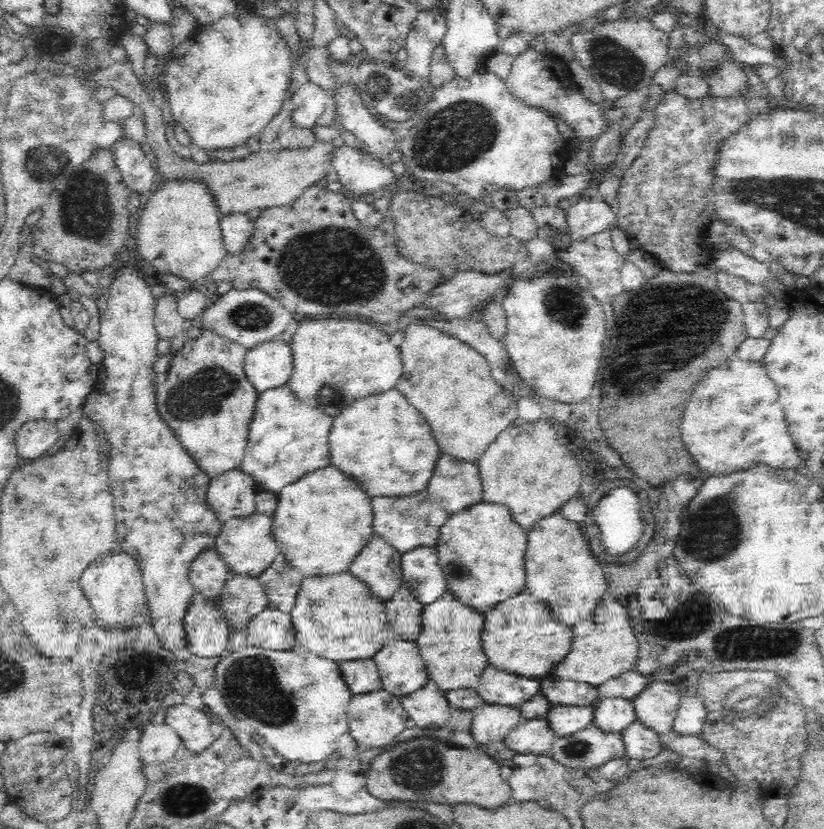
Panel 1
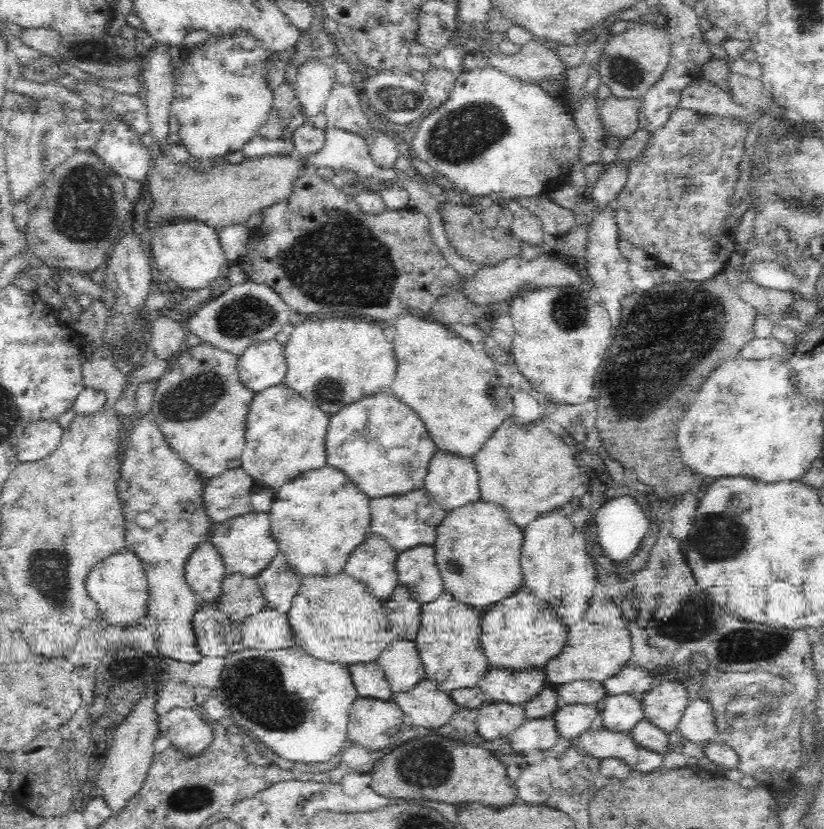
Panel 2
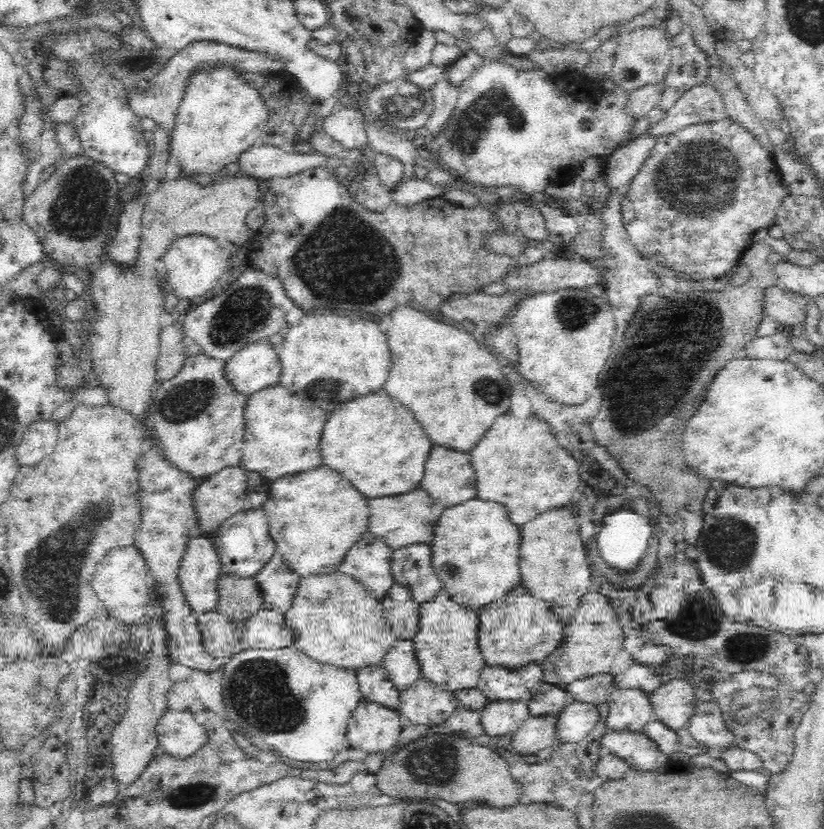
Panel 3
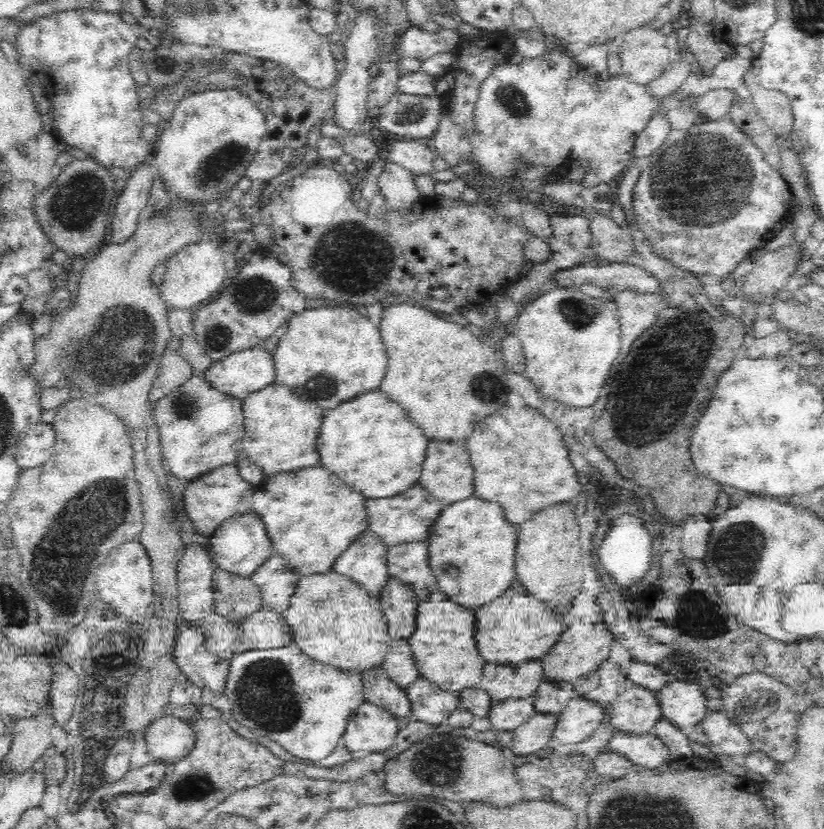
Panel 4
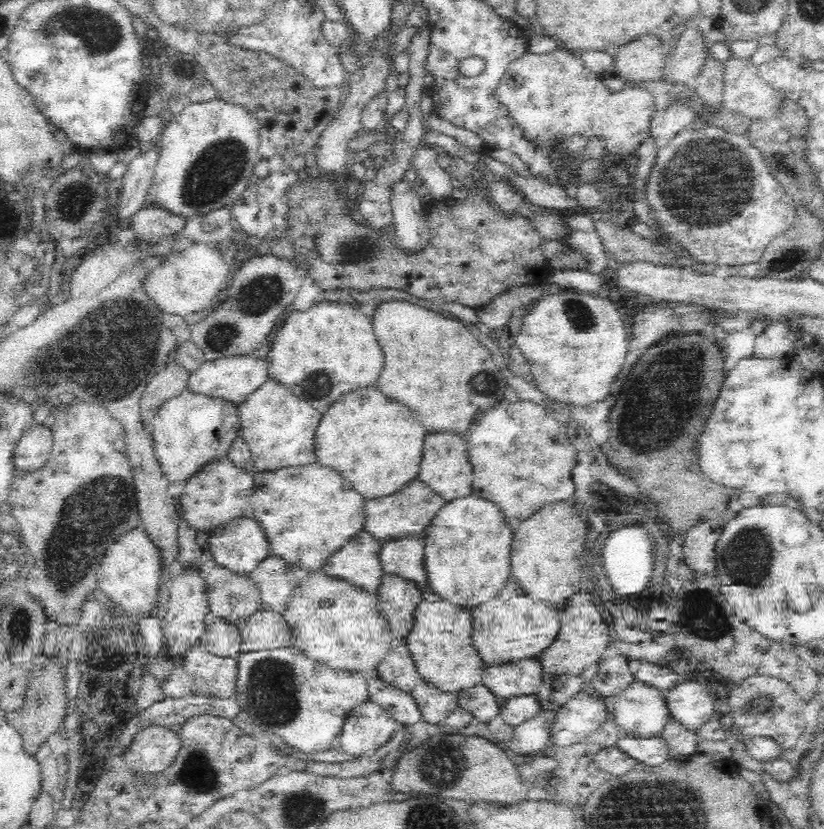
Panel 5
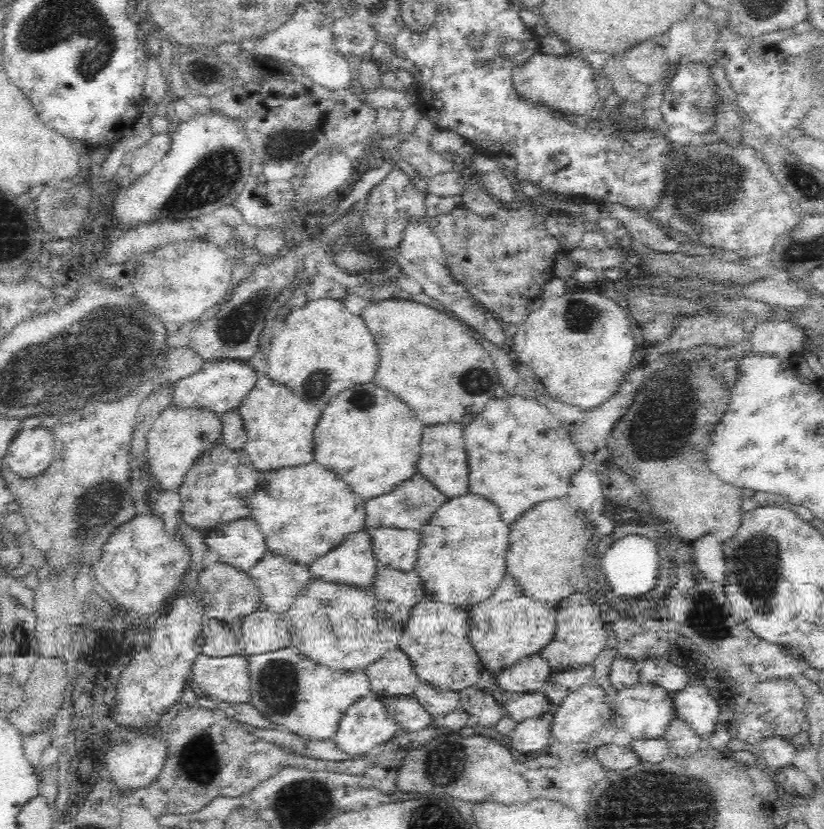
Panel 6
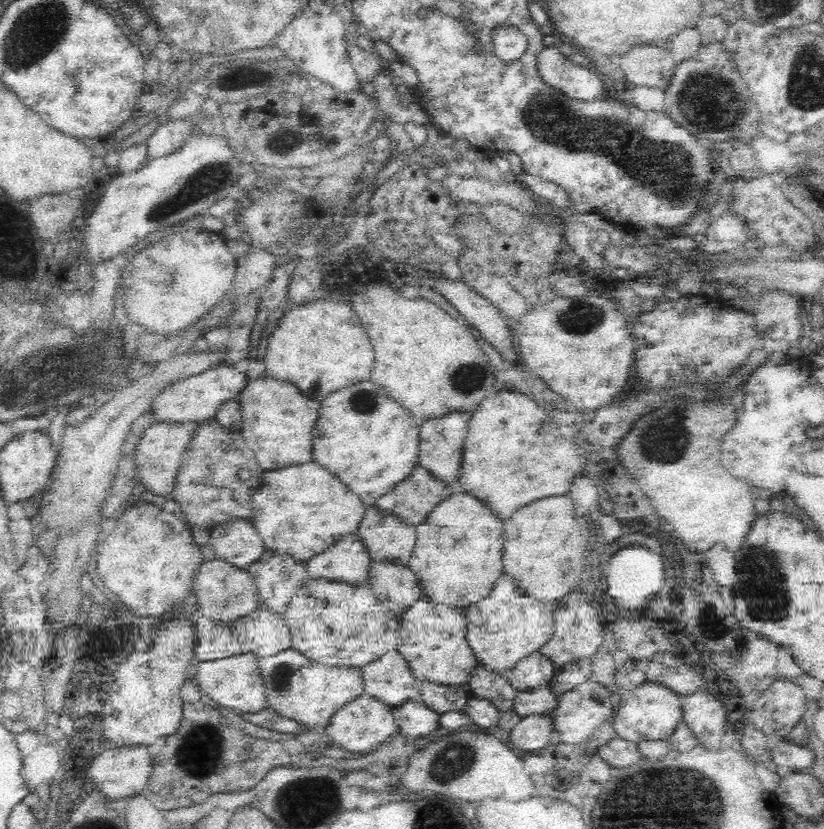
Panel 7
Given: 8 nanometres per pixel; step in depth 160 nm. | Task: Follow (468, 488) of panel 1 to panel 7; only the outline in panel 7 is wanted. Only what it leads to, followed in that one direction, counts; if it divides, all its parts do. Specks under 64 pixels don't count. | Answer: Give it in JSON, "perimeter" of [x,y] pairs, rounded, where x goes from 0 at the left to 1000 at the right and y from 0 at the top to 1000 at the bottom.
{"perimeter":[[[546,497],[510,514],[510,562],[551,581],[573,497]]]}

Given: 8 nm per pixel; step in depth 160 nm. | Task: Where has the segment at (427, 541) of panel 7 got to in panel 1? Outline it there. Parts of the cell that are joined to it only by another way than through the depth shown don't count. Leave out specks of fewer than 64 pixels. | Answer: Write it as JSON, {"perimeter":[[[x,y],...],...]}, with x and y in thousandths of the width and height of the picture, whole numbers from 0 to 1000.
{"perimeter":[[[578,607],[549,619],[535,634],[528,656],[544,712],[553,724],[578,733],[597,736],[600,729],[621,721],[636,712],[636,663],[638,642],[621,630],[612,608]]]}

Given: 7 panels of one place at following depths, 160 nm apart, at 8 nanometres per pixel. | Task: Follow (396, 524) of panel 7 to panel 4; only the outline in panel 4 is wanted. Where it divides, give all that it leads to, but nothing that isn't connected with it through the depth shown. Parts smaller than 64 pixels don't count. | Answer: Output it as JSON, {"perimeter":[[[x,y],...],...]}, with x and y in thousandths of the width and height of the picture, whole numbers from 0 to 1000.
{"perimeter":[[[502,653],[476,657],[468,669],[472,695],[499,704],[510,724],[532,713],[519,680],[519,663],[518,653]]]}

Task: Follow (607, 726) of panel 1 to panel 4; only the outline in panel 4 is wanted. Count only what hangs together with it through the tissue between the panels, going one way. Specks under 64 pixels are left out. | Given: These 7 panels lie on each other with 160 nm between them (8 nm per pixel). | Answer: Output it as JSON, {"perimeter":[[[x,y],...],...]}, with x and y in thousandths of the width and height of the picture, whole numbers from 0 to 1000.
{"perimeter":[[[762,820],[760,830],[742,847],[740,871],[746,881],[779,887],[805,867],[796,835]]]}

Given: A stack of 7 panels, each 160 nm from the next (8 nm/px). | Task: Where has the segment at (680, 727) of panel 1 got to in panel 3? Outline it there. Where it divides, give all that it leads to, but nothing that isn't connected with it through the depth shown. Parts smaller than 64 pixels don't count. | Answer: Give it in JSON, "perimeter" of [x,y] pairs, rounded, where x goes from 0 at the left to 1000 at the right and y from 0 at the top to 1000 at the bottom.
{"perimeter":[[[852,846],[845,853],[842,864],[836,869],[839,888],[854,899],[854,903],[874,902],[883,906],[894,901],[893,889],[882,876],[875,854],[867,846]]]}

